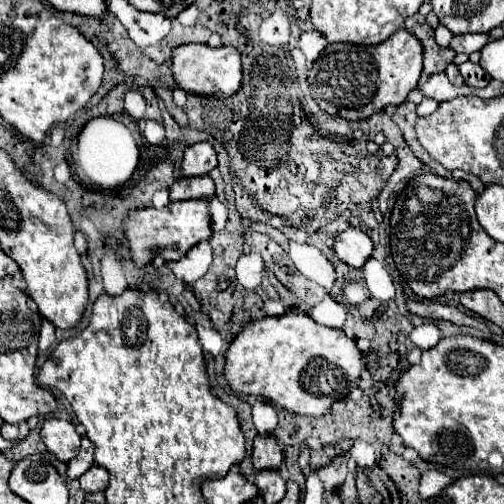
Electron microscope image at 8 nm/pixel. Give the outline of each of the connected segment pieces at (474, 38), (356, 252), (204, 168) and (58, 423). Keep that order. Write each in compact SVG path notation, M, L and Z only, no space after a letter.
M456 34L450 42L450 48L454 48L454 52L472 54L476 50L482 50L488 42L490 42L488 34L462 34L462 38L458 38L458 34Z
M348 226L334 236L334 252L348 266L362 268L366 258L370 258L372 254L372 240L360 228Z
M198 142L186 146L184 160L182 160L182 174L184 176L204 176L210 174L218 166L216 152L210 142Z
M58 418L44 420L40 434L48 452L56 454L58 460L62 462L70 462L70 458L74 458L80 450L80 434L68 420L58 420Z

